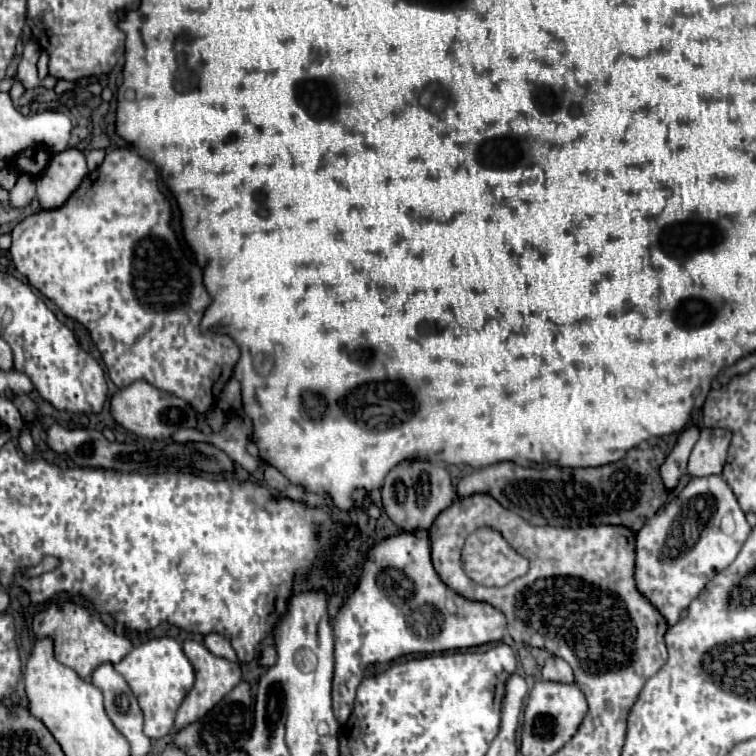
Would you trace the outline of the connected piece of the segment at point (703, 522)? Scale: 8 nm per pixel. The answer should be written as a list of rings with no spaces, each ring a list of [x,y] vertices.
[[[719,475],[709,477],[693,477],[673,501],[669,501],[661,511],[655,513],[653,519],[645,523],[645,527],[636,533],[635,541],[635,581],[639,591],[649,599],[649,603],[667,619],[669,625],[675,625],[681,613],[689,607],[689,603],[699,595],[699,591],[725,567],[733,563],[737,553],[741,551],[745,539],[749,537],[751,527],[741,511],[731,487]]]

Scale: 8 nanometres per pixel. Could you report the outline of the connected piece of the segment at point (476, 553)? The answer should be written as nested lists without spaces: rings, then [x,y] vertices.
[[[477,529],[475,533],[471,533],[465,541],[465,547],[463,547],[463,567],[465,567],[465,573],[481,583],[481,585],[487,585],[487,587],[503,587],[507,583],[511,583],[513,579],[525,575],[529,571],[529,561],[525,557],[521,557],[515,549],[511,549],[507,545],[507,541],[493,529]]]

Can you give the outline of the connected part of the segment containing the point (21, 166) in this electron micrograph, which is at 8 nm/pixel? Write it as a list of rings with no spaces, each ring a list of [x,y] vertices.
[[[35,149],[35,153],[31,157],[25,157],[25,155],[19,155],[13,159],[13,167],[19,169],[21,173],[29,173],[29,175],[41,175],[47,167],[47,161],[51,159],[51,155],[43,149]]]

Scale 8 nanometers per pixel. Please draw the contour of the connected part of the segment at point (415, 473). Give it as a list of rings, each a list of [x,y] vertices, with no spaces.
[[[403,461],[397,465],[387,477],[383,485],[383,509],[387,517],[403,531],[417,531],[417,529],[429,529],[433,519],[447,509],[453,499],[455,491],[451,485],[451,477],[445,469],[437,469],[427,461]]]

